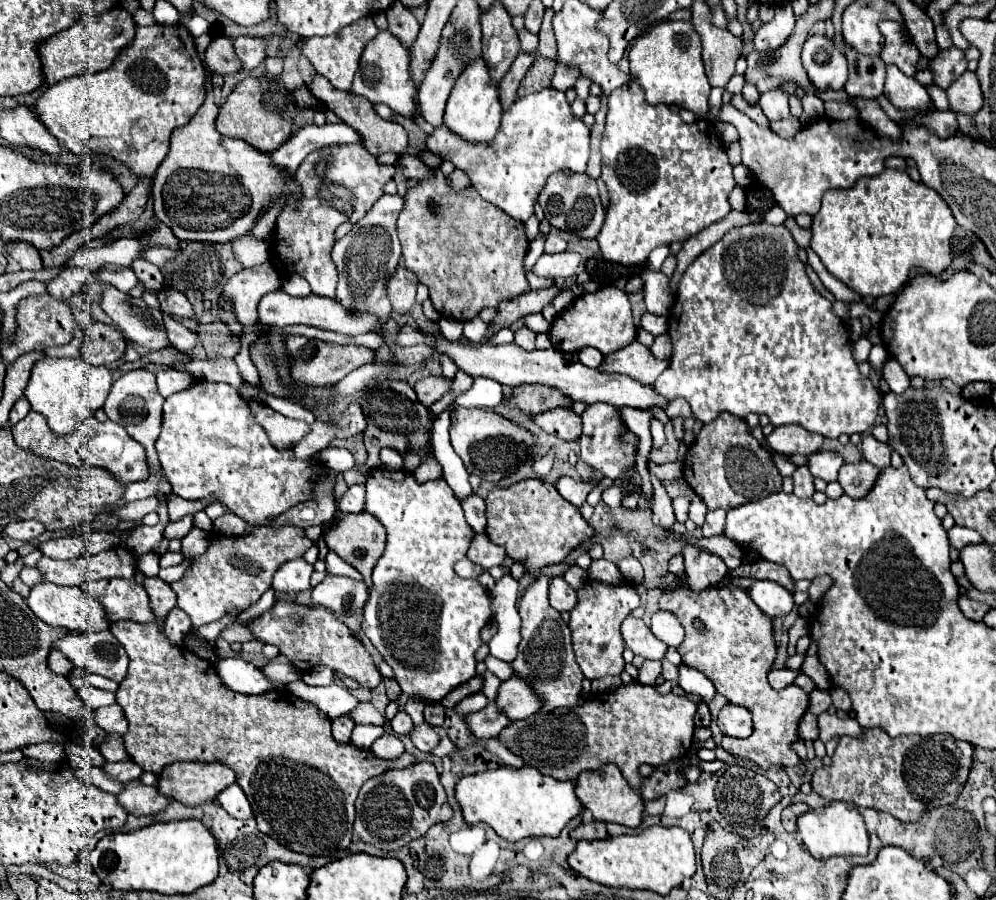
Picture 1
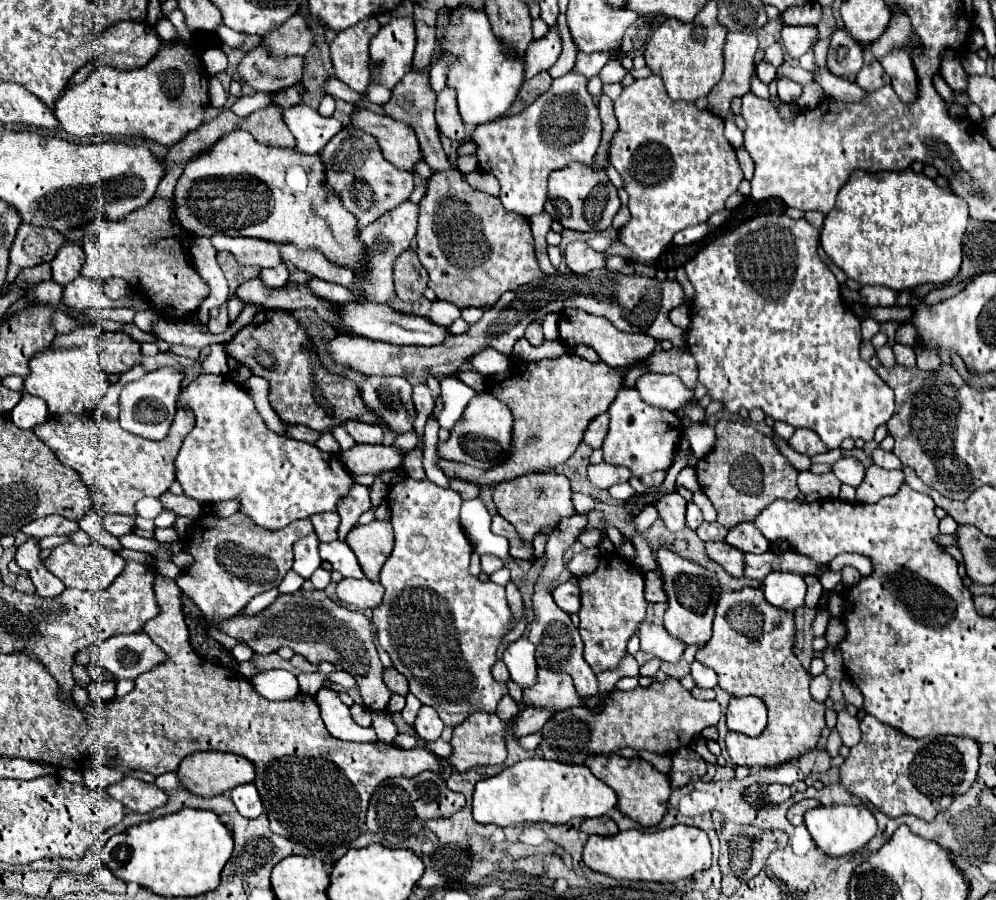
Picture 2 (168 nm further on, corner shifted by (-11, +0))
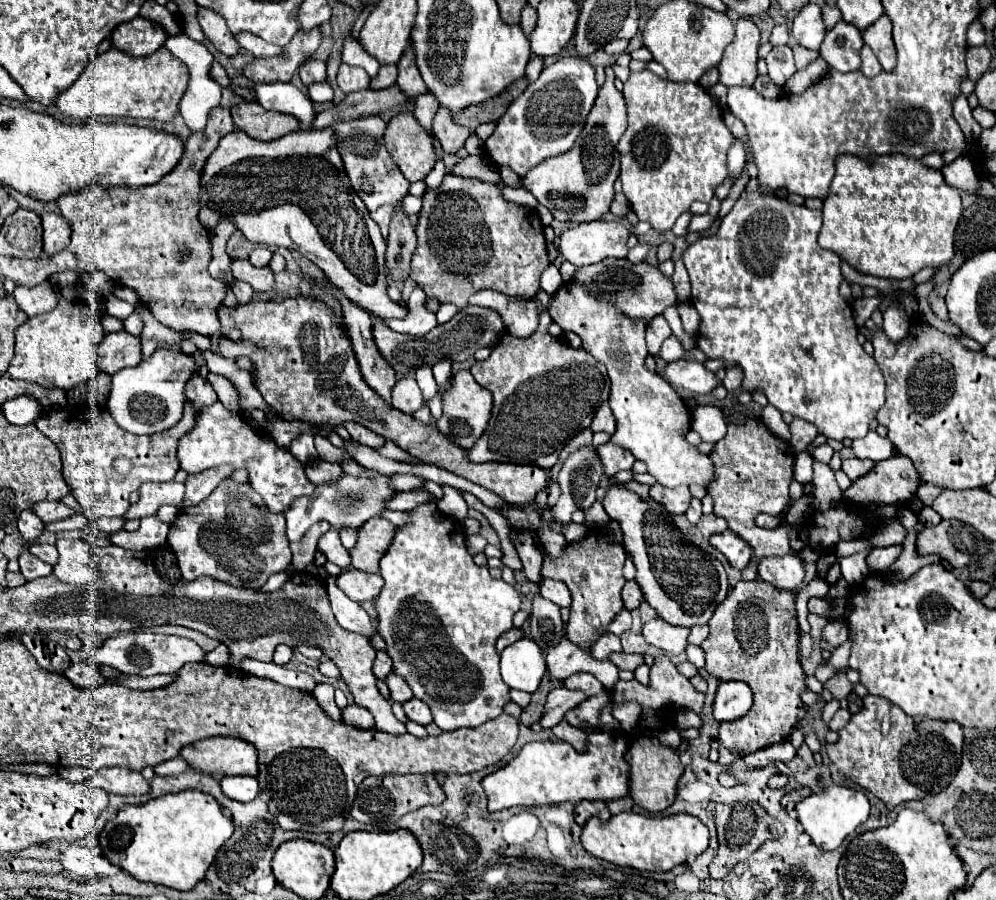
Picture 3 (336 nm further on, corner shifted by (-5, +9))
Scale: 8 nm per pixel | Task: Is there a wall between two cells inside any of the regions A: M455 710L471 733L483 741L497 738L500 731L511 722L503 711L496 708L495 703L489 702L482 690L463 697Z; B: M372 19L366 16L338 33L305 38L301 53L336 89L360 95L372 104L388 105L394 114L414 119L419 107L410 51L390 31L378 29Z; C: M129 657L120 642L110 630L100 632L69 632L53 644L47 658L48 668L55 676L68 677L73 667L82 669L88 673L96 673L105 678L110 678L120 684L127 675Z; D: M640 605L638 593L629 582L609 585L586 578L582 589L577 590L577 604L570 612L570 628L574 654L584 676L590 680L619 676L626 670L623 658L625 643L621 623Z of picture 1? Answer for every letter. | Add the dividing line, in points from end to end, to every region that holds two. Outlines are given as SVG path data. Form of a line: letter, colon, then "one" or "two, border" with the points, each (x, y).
A: two, border (489, 702), (482, 708), (473, 710), (462, 717)
B: two, border (380, 30), (363, 48), (358, 67), (348, 88), (349, 90)
C: two, border (53, 648), (56, 648), (72, 667)
D: one

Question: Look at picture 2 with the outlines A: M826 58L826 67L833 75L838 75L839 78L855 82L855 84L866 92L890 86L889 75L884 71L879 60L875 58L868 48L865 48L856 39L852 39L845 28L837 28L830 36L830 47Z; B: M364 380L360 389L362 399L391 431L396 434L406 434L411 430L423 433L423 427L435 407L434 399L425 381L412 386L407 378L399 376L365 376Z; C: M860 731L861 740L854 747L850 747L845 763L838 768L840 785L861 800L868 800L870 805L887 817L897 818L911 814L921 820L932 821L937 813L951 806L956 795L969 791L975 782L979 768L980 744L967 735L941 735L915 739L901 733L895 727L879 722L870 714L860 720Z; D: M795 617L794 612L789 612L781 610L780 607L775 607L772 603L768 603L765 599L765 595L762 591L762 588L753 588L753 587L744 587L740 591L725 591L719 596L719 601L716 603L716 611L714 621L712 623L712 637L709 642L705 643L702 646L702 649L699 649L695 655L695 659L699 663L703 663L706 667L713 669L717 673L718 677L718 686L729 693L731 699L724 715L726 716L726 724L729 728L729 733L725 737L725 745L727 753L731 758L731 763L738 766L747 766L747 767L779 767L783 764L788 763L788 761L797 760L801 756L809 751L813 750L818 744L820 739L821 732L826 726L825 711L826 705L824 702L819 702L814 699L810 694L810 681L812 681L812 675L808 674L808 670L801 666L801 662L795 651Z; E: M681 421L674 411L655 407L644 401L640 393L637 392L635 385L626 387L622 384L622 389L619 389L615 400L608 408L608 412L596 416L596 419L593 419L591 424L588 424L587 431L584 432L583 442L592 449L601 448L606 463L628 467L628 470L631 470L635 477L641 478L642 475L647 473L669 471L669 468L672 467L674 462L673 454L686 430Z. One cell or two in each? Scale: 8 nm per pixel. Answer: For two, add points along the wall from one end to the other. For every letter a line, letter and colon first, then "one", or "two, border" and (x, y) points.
A: two, border (865, 48), (862, 53), (863, 64), (856, 73), (855, 81)
B: two, border (413, 386), (410, 397), (415, 411), (414, 429)
C: one
D: two, border (732, 696), (757, 696), (766, 708), (767, 721), (756, 736), (729, 731)
E: two, border (608, 412), (607, 431), (600, 447)

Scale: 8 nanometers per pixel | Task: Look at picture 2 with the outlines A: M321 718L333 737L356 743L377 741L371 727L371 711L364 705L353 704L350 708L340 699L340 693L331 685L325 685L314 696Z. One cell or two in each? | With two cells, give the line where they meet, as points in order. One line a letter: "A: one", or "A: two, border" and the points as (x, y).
A: two, border (350, 708), (350, 715), (358, 724), (370, 727)

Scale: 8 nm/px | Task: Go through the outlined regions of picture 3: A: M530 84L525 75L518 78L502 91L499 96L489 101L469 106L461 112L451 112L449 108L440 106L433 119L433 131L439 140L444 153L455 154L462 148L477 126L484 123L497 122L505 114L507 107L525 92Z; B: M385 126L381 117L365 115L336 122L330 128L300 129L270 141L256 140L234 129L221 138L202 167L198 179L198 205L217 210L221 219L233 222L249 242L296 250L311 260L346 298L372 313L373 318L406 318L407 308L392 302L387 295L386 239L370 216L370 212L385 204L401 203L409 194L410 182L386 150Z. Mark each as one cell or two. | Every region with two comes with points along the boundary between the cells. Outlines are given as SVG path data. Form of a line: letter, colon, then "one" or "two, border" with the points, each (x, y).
A: two, border (454, 113), (454, 119), (459, 124), (465, 125), (472, 132)
B: two, border (332, 127), (333, 144), (340, 156), (345, 176), (369, 213)

